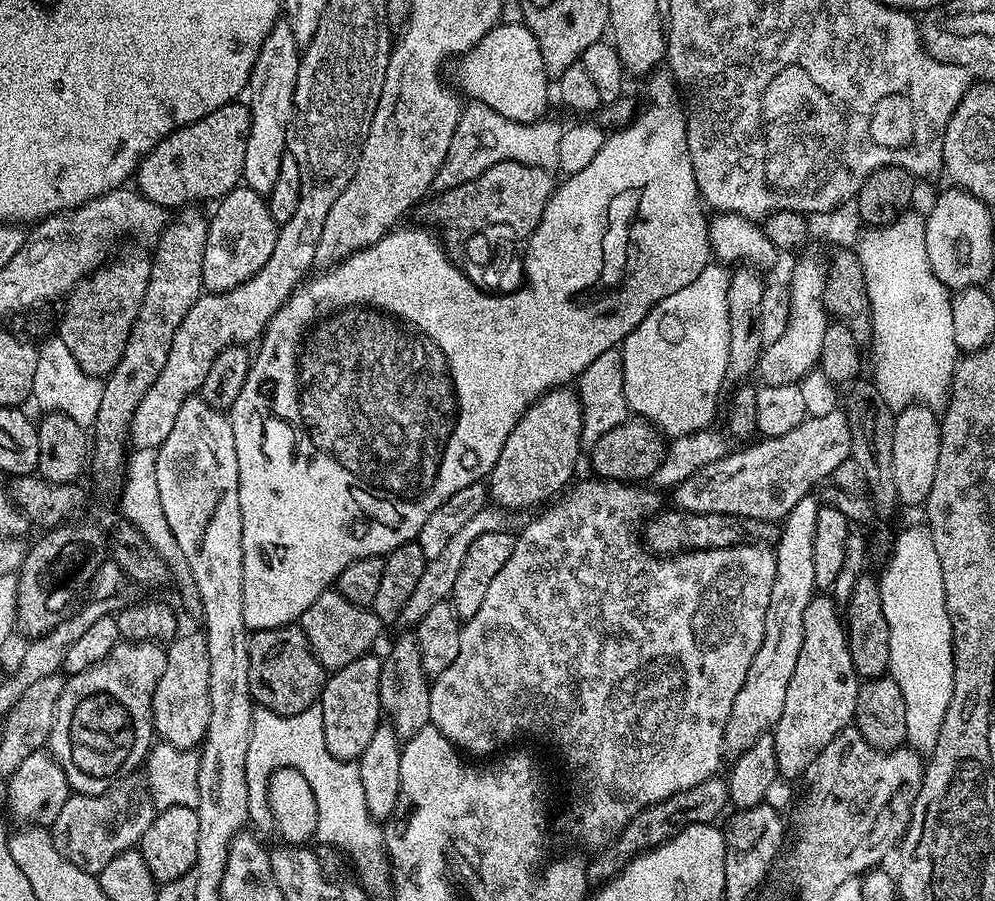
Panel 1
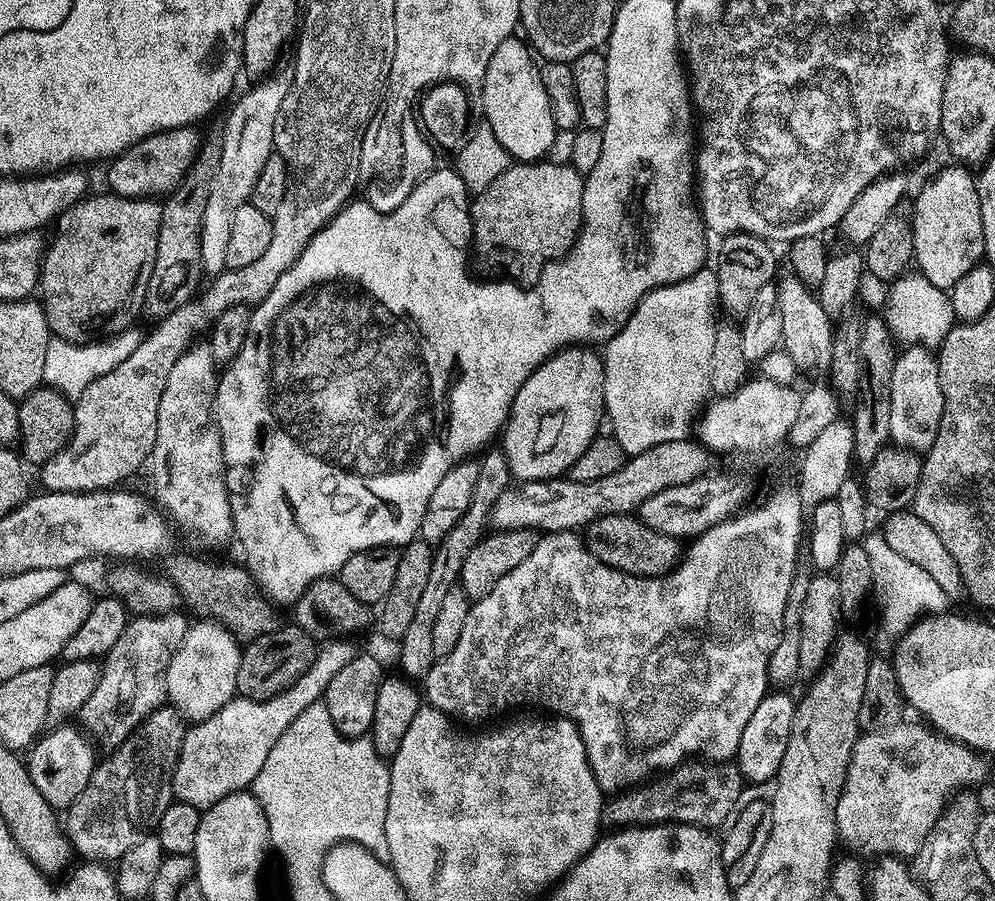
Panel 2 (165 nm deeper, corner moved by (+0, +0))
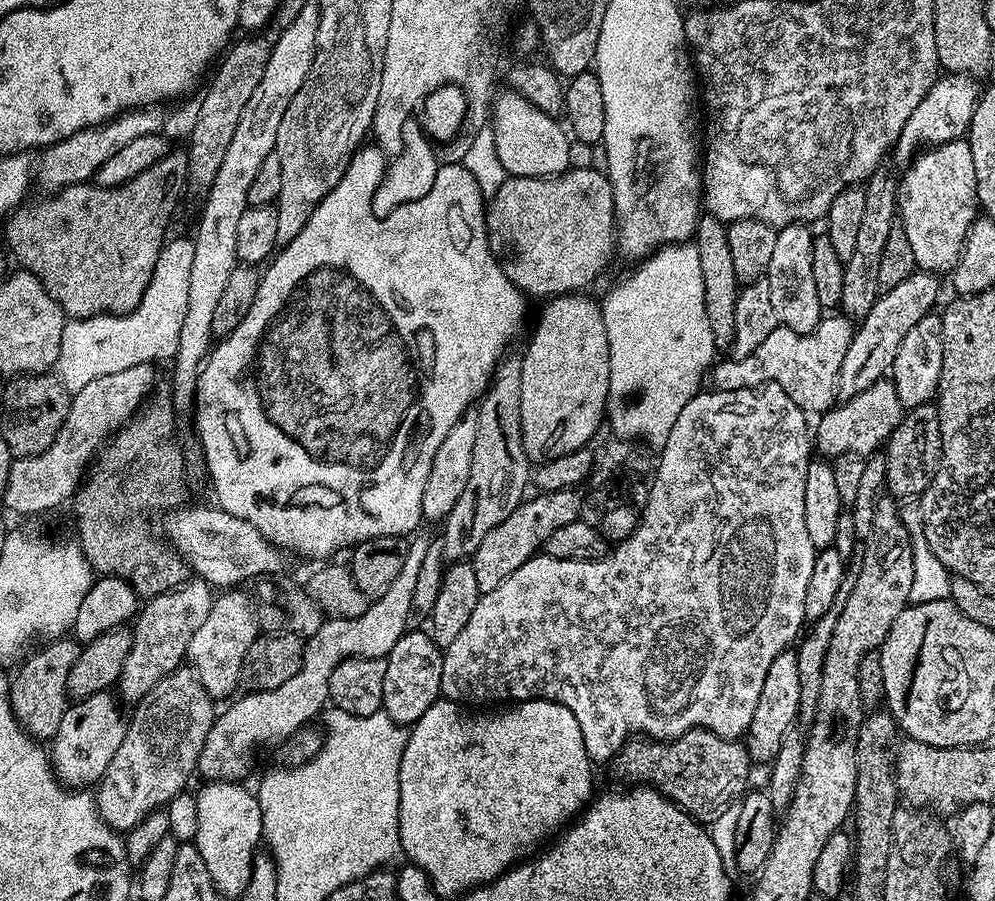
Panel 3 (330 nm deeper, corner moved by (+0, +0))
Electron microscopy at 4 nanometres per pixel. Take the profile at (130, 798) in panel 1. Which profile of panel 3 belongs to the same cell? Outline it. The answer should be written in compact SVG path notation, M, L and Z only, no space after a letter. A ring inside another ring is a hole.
M181 666L172 671L149 690L131 709L128 729L122 738L122 746L110 758L110 766L104 772L104 777L94 788L96 808L100 816L117 833L127 833L146 818L146 814L163 809L179 792L185 791L188 775L194 772L196 760L200 757L202 746L206 742L206 734L210 730L213 720L218 715L214 698L202 686L191 667Z

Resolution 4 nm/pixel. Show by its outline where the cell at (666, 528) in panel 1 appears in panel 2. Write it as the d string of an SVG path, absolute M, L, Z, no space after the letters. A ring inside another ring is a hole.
M614 513L600 517L587 525L587 532L587 551L606 566L618 572L628 572L631 576L666 576L682 559L682 544L677 537L646 526L636 514Z

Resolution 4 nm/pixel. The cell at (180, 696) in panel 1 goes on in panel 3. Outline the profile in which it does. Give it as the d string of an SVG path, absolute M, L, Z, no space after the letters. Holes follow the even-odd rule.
M244 590L221 591L212 601L206 622L190 638L187 663L213 698L231 697L240 688L242 658L246 658L246 650L254 646L258 635L253 597L240 591Z

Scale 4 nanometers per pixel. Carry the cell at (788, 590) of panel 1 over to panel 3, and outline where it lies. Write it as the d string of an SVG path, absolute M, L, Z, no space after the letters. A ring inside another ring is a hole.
M883 378L856 396L829 408L817 419L820 420L817 424L815 421L815 451L824 458L835 458L847 452L860 452L860 444L866 443L868 436L872 436L874 443L883 445L890 433L900 425L905 411L891 379Z

